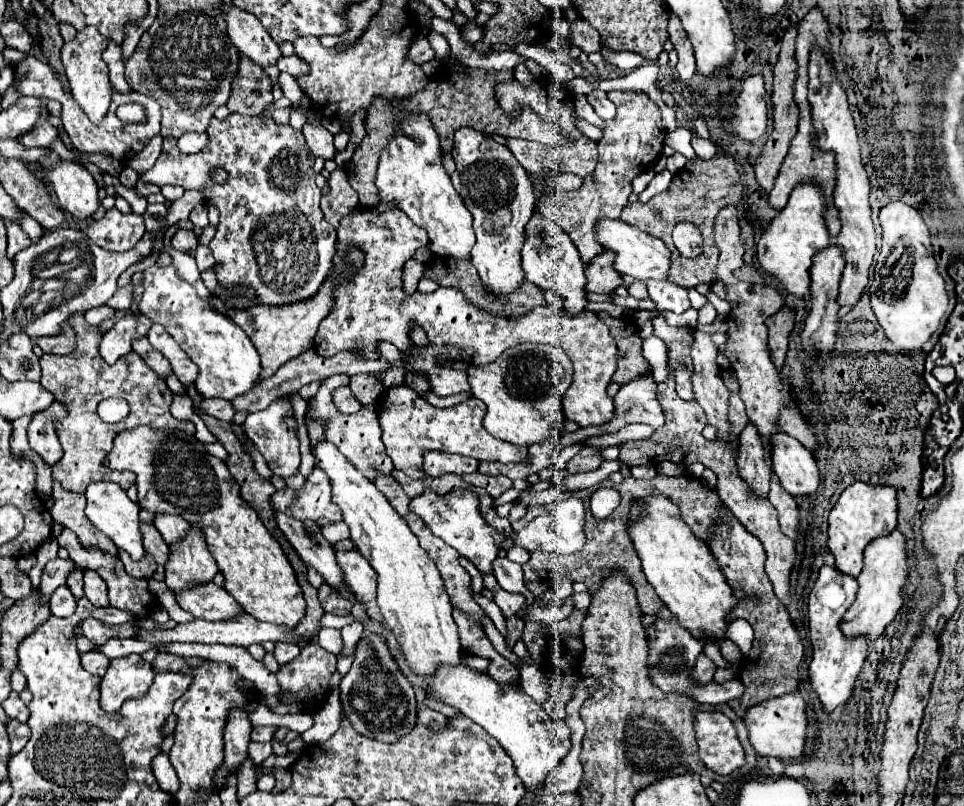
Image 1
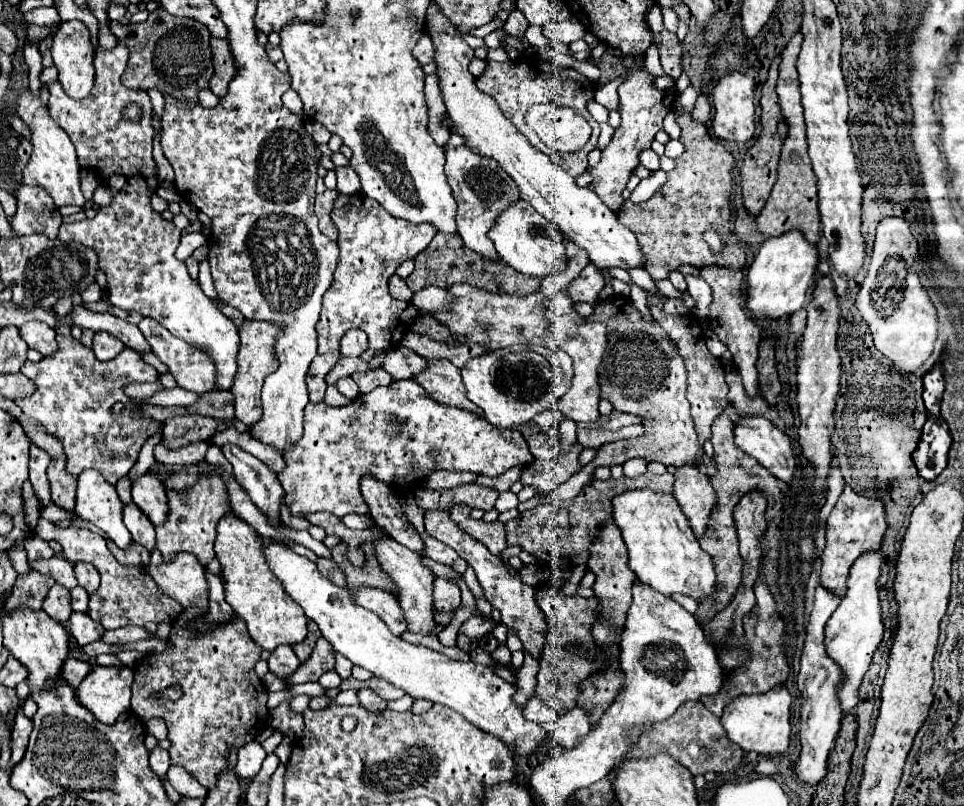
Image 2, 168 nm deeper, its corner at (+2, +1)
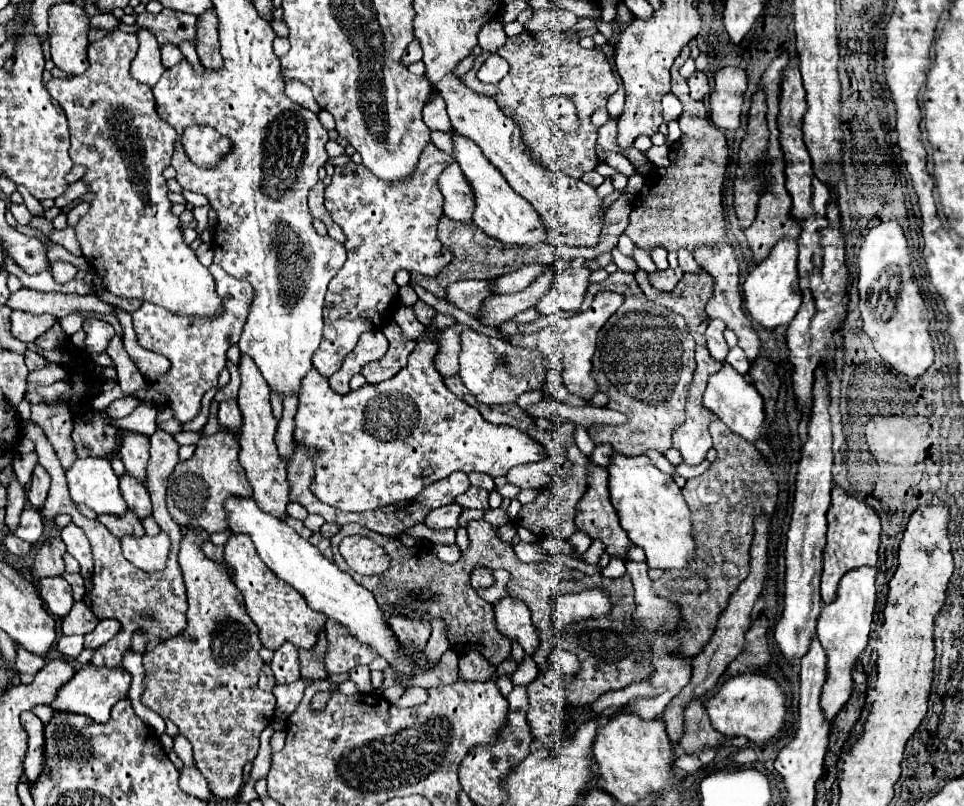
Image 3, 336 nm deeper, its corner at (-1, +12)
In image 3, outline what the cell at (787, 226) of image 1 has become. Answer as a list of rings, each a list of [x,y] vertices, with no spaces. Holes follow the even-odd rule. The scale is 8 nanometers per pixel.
[[[790,236],[782,238],[762,262],[752,266],[752,272],[748,274],[748,278],[742,286],[744,300],[746,300],[744,306],[746,306],[748,314],[764,328],[788,326],[802,304],[802,292],[798,286],[796,256],[798,256],[798,240],[790,238]]]

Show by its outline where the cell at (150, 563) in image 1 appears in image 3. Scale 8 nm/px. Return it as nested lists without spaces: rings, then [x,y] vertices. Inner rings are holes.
[[[126,512],[126,516],[122,518],[114,518],[114,516],[98,516],[98,520],[118,538],[122,540],[124,536],[136,536],[136,538],[142,538],[146,532],[144,532],[144,526],[142,522],[136,518],[136,514],[130,514]]]

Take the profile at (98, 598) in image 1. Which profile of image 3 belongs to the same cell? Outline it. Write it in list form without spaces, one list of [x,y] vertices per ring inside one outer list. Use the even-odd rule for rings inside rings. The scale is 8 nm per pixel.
[[[68,524],[64,530],[62,530],[62,540],[68,548],[68,552],[78,560],[80,564],[80,574],[84,578],[90,578],[92,572],[94,572],[94,560],[92,560],[92,548],[88,544],[88,538],[84,536],[84,532],[74,526],[74,524]]]

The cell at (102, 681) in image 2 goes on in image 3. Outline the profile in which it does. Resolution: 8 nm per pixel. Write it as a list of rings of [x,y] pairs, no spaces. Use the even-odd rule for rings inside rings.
[[[84,664],[70,682],[62,686],[54,702],[50,704],[54,710],[64,710],[64,712],[76,712],[76,714],[86,714],[96,722],[106,722],[110,718],[110,712],[116,702],[128,698],[128,690],[132,684],[132,674],[128,674],[124,668],[108,668],[108,666],[92,666]]]

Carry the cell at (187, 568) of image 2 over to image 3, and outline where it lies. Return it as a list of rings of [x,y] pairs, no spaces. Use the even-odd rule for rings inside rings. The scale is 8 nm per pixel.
[[[166,532],[158,536],[140,538],[124,538],[122,540],[124,556],[144,572],[164,570],[170,556],[170,536]]]

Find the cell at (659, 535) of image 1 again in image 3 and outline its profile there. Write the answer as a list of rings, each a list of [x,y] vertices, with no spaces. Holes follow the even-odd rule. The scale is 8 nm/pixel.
[[[618,452],[614,454],[608,472],[612,506],[616,508],[628,538],[646,552],[648,566],[660,570],[688,568],[696,556],[696,540],[692,536],[690,508],[674,478],[652,466],[646,456],[624,456]]]

